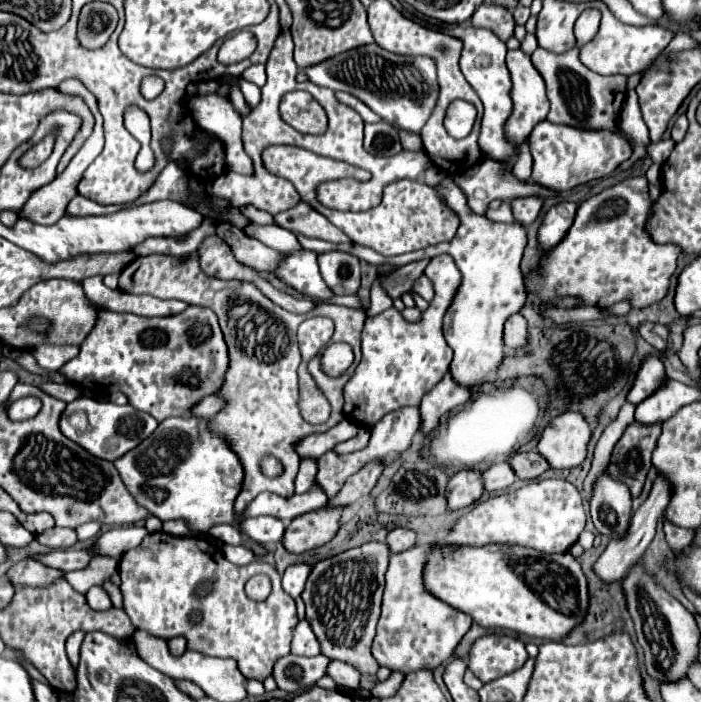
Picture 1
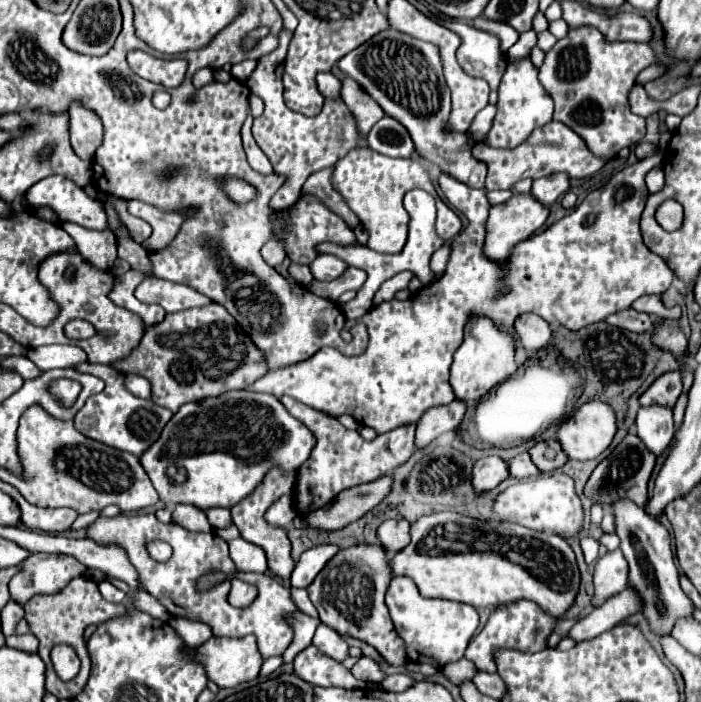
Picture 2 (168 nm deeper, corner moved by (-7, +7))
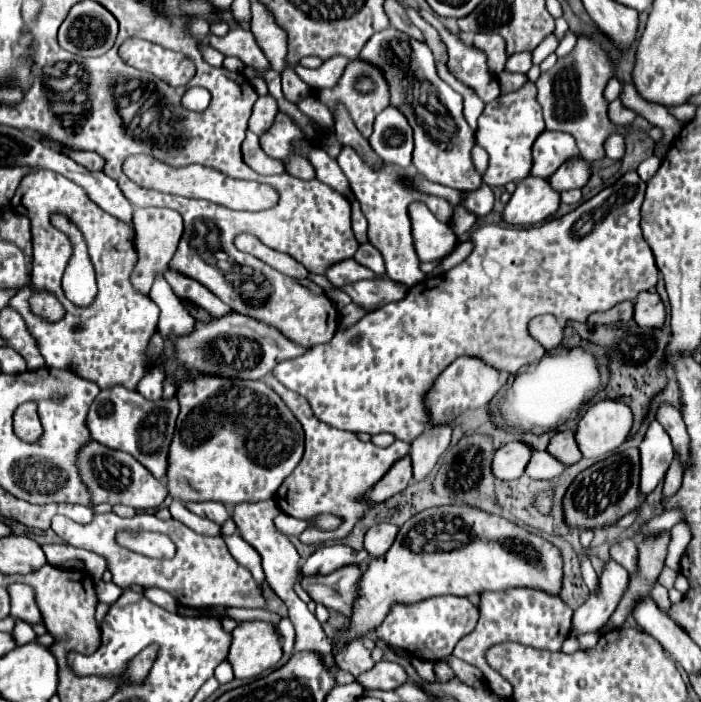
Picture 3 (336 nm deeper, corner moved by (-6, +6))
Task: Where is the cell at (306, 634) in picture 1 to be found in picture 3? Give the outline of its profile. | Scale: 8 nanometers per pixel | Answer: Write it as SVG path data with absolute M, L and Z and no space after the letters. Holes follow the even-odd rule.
M347 642L341 646L341 650L335 654L335 660L339 662L339 668L359 676L363 670L369 670L375 662L371 660L371 652L359 642Z

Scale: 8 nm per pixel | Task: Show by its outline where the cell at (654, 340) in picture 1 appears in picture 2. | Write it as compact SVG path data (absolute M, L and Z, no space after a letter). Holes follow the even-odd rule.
M630 307L630 309L618 311L614 315L608 315L606 323L628 329L628 331L634 331L634 333L644 333L644 331L648 331L652 327L652 317L646 315L646 313L638 313L638 311L634 311Z

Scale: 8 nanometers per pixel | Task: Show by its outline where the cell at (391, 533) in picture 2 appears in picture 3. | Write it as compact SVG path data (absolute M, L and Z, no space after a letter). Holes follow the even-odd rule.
M383 522L377 526L371 526L365 534L365 550L375 558L375 556L383 556L395 542L397 536L397 526Z

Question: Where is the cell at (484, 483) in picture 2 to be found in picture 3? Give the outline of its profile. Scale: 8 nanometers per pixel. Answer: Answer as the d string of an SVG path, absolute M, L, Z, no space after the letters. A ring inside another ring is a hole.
M509 442L495 452L491 472L497 480L513 480L519 478L531 458L533 448L523 442Z

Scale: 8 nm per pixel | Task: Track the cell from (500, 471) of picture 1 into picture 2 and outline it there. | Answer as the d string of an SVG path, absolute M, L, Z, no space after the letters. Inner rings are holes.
M520 453L518 457L514 457L510 463L510 475L512 477L518 477L518 479L526 479L526 477L536 477L540 475L540 469L532 463L530 455L528 453Z

